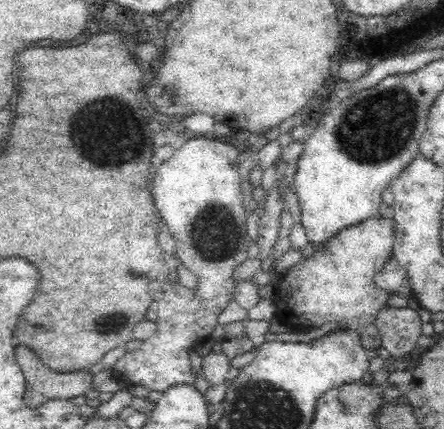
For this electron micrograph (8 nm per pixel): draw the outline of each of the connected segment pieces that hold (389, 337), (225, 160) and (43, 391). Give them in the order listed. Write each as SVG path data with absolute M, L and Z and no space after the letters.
M384 308L375 320L381 346L393 357L410 354L422 335L420 316L412 308Z
M194 137L186 140L180 148L177 148L170 160L162 162L160 166L152 170L148 186L150 186L150 193L156 204L155 209L162 214L160 218L166 223L170 235L176 241L175 258L178 258L183 266L193 273L198 284L191 289L174 290L171 288L164 292L159 300L155 334L152 338L143 340L140 348L127 352L116 361L111 370L120 372L127 384L132 387L141 385L162 394L174 384L193 385L195 380L202 376L201 371L192 369L188 352L194 344L212 337L212 332L218 326L219 315L233 300L234 269L249 258L247 251L252 241L248 236L247 216L240 189L241 178L238 171L240 151L241 148L227 142Z
M24 346L16 348L16 358L26 376L26 394L23 398L24 404L30 408L36 408L56 398L70 399L82 396L94 389L94 374L89 369L56 372L42 364L38 356Z

